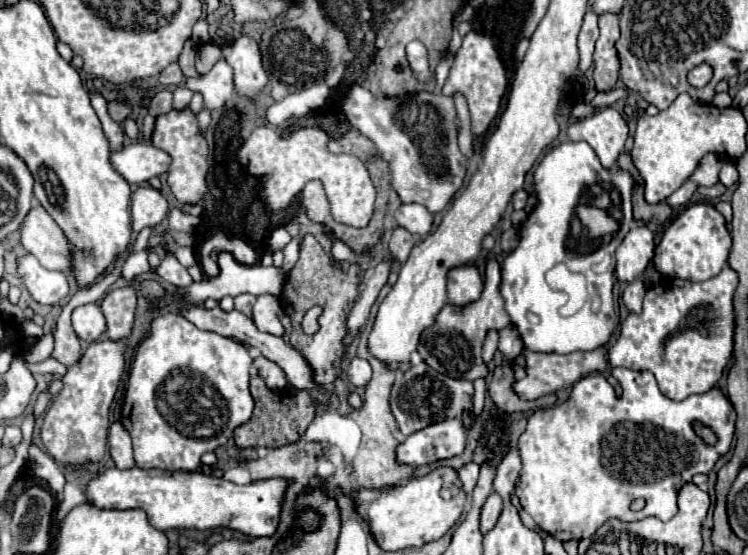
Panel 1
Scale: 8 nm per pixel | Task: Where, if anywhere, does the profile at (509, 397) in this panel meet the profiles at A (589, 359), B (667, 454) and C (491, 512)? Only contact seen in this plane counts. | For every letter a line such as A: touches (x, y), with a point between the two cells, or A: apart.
A: touches (526, 399)
B: touches (542, 407)
C: apart

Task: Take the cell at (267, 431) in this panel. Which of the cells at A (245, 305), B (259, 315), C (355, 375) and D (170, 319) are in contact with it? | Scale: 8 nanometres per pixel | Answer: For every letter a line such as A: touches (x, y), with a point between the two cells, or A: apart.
A: apart
B: apart
C: apart
D: touches (252, 407)

